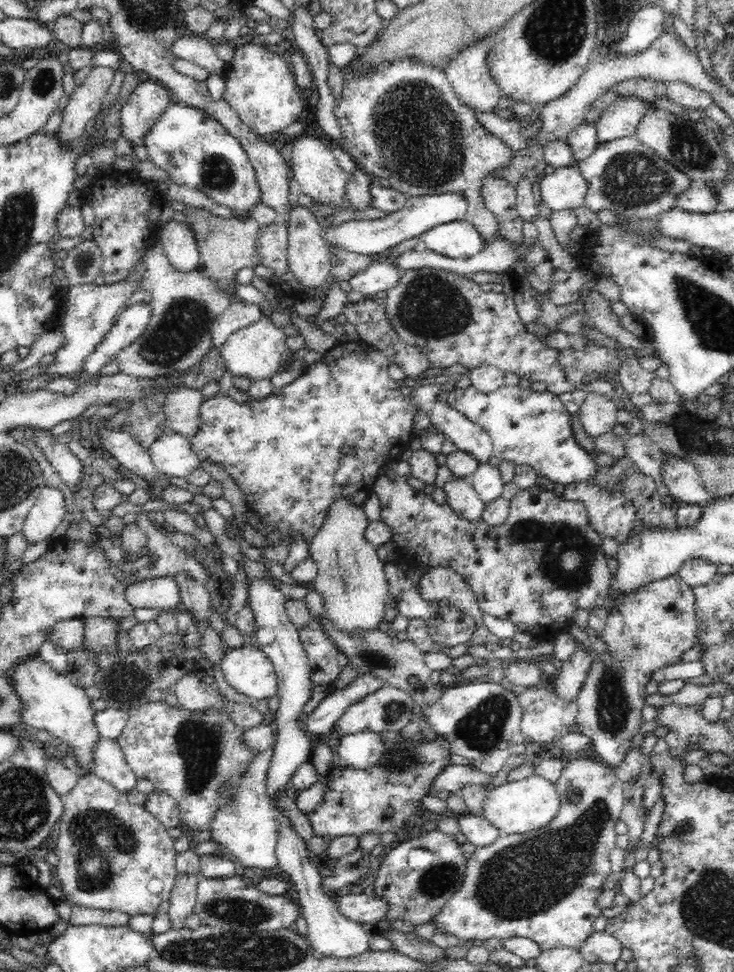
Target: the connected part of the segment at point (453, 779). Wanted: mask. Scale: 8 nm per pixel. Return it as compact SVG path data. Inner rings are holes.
M453 764L445 768L444 772L434 780L437 791L458 792L465 784L478 784L487 789L494 781L494 775L484 774L479 768Z

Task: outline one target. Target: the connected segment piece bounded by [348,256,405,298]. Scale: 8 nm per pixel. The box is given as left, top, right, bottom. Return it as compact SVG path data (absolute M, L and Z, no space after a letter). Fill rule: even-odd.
M386 256L373 260L365 269L348 279L351 290L364 294L366 298L375 298L377 292L393 287L405 272L400 270Z

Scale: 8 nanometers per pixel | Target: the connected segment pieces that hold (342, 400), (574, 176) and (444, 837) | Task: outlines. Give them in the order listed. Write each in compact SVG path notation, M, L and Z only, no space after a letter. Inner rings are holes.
M354 339L340 342L334 345L329 351L323 353L320 362L310 365L307 370L298 378L294 380L289 386L284 386L282 389L275 389L274 394L264 399L251 399L247 403L238 404L230 396L224 395L220 392L213 398L205 399L200 408L200 429L198 433L191 439L192 451L196 454L199 460L212 460L212 462L220 462L226 466L226 472L232 476L232 480L238 484L240 490L246 496L248 506L260 516L266 518L272 528L276 532L272 532L268 536L268 540L272 540L274 544L278 544L286 532L290 530L294 538L302 536L304 540L311 542L314 534L318 532L320 526L324 525L328 517L330 508L334 505L334 500L338 498L352 498L359 495L367 495L371 492L375 480L378 478L378 472L382 466L386 466L389 462L393 462L395 458L399 458L411 446L417 444L413 434L415 427L414 416L415 406L411 404L411 400L401 394L401 388L398 382L392 380L388 375L388 367L390 365L389 358L382 351L376 350L372 345L365 341ZM342 446L353 447L353 454L342 454Z
M556 168L539 181L541 200L553 211L576 209L585 204L588 183L578 168Z
M437 829L422 833L419 837L406 839L383 859L376 874L374 884L376 894L390 907L383 924L393 921L410 921L414 926L431 922L446 906L446 901L460 890L466 874L468 858L464 856L462 845L454 835L444 834ZM412 850L424 850L432 854L432 862L426 868L412 868L408 856Z

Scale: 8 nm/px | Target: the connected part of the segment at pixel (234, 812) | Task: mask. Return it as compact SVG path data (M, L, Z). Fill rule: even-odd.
M273 747L260 752L260 756L250 766L248 774L244 774L242 786L238 786L236 796L232 798L232 806L222 808L212 820L209 837L228 851L228 856L235 856L248 869L256 868L259 873L278 866L275 854L278 843L278 814L266 796L268 768L272 760Z

